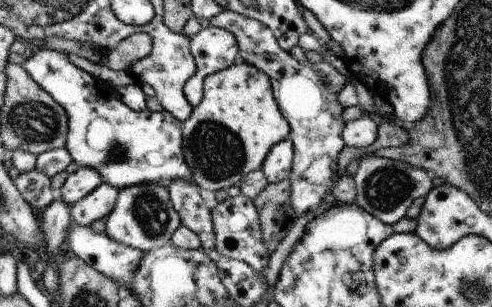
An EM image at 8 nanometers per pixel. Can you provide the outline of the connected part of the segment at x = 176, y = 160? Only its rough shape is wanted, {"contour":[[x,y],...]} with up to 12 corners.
{"contour":[[68,53],[22,65],[68,115],[65,148],[116,189],[190,179],[183,123],[135,112]]}

